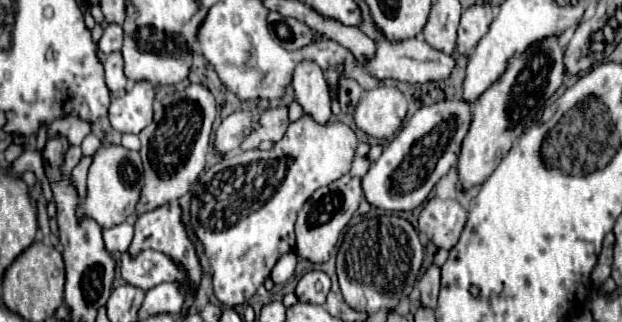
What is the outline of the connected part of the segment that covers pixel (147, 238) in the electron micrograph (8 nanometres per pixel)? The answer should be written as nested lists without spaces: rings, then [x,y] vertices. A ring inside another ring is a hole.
[[[177,201],[167,203],[167,205],[159,207],[159,209],[147,211],[147,213],[143,213],[143,215],[137,217],[137,221],[135,221],[135,237],[133,237],[131,245],[129,245],[129,255],[135,257],[139,251],[145,251],[145,249],[163,251],[173,261],[177,261],[179,265],[183,265],[183,269],[187,269],[187,275],[191,277],[191,285],[195,285],[195,287],[199,285],[199,281],[201,281],[199,257],[197,257],[193,241],[187,235],[187,229],[185,229],[185,223],[183,223],[181,205]]]

